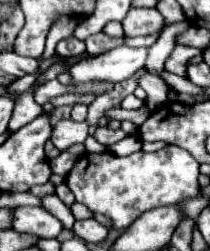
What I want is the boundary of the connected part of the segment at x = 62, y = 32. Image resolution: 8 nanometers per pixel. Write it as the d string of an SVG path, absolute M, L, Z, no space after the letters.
M60 16L60 18L54 22L54 26L50 28L50 32L48 32L44 58L50 58L50 56L54 54L56 44L58 44L60 40L64 40L64 38L72 36L72 34L74 34L74 30L76 30L76 26L78 26L78 20L76 20L76 18L72 18L72 16Z

